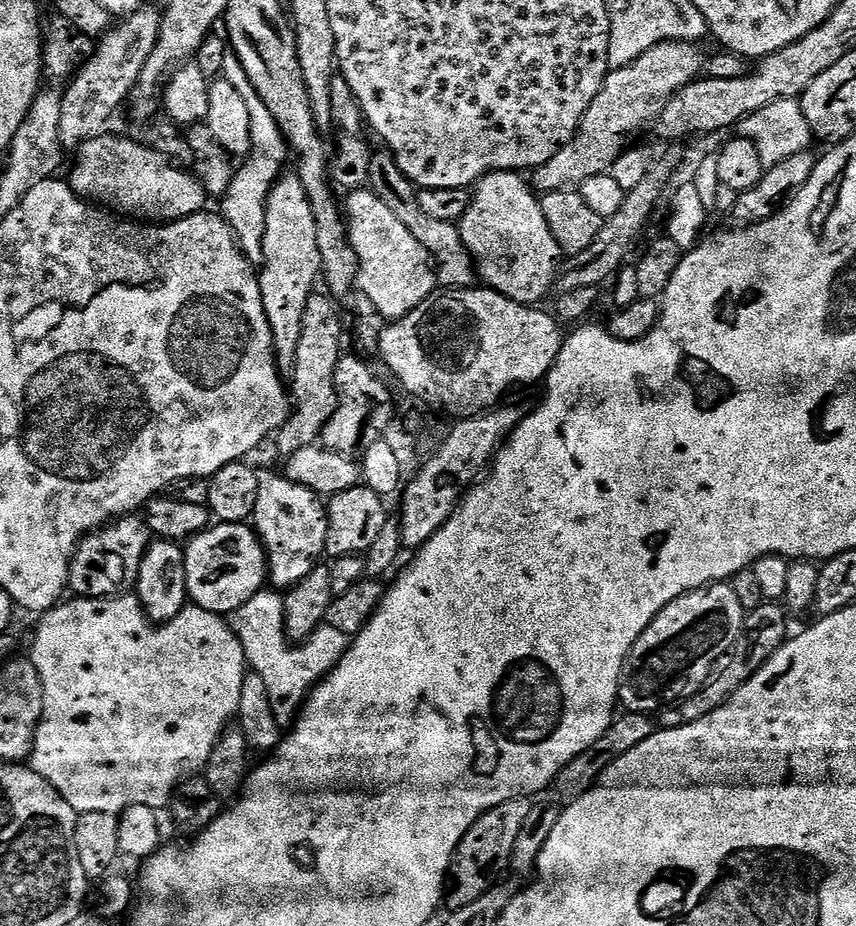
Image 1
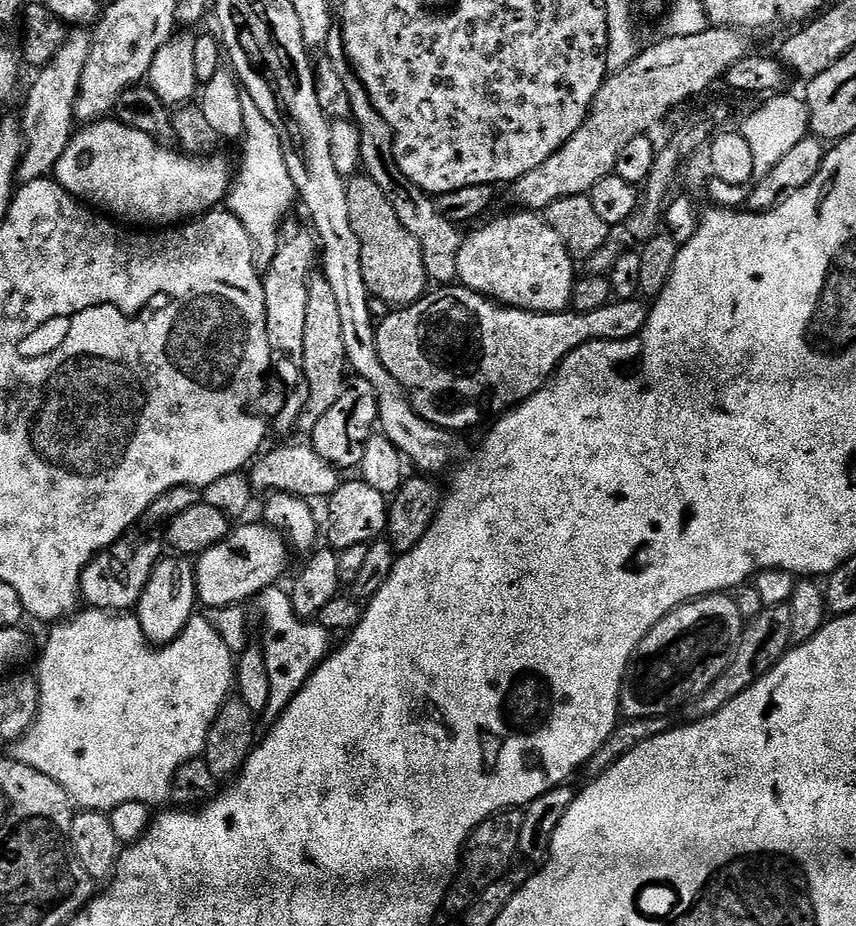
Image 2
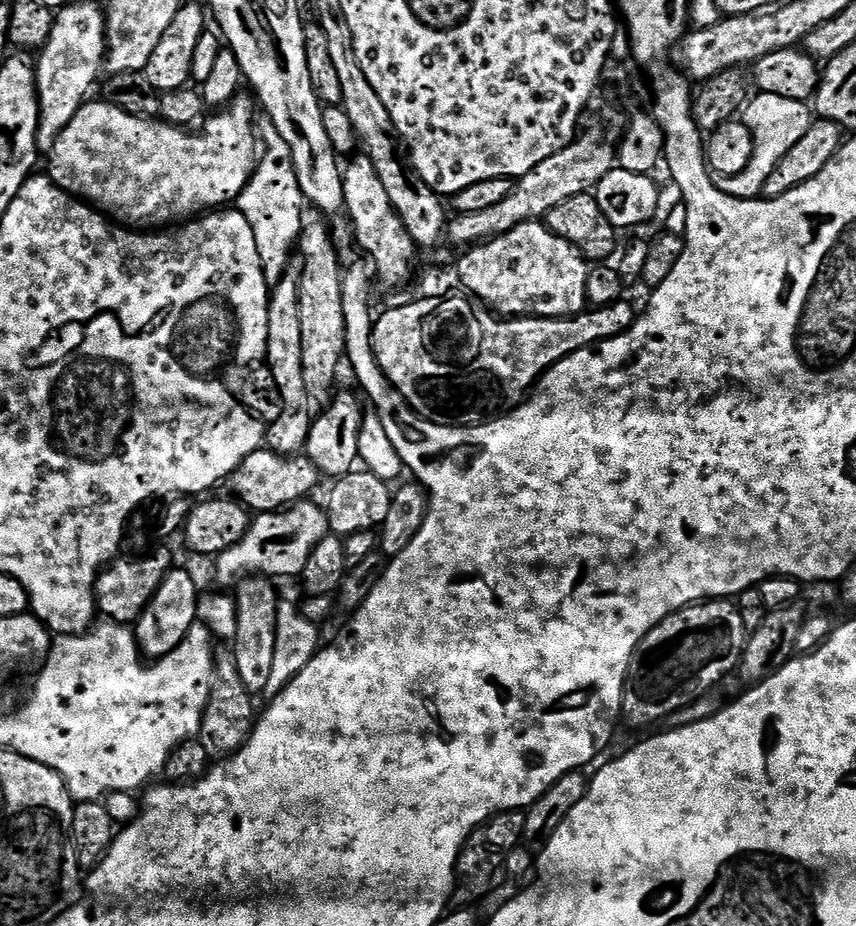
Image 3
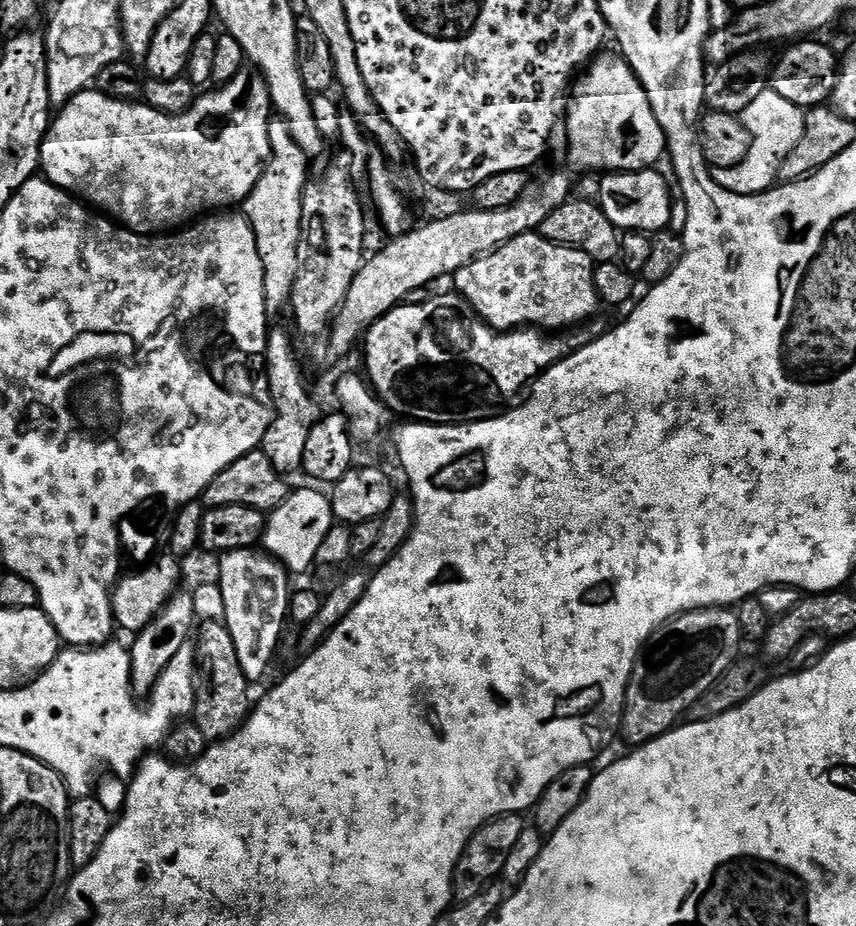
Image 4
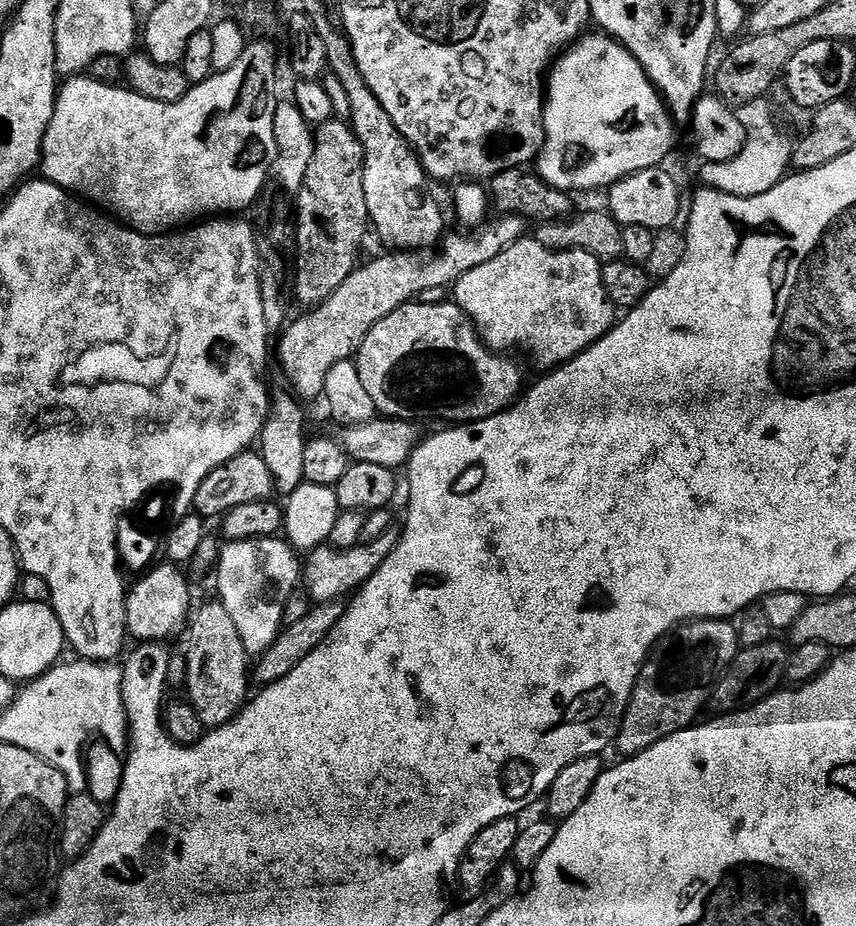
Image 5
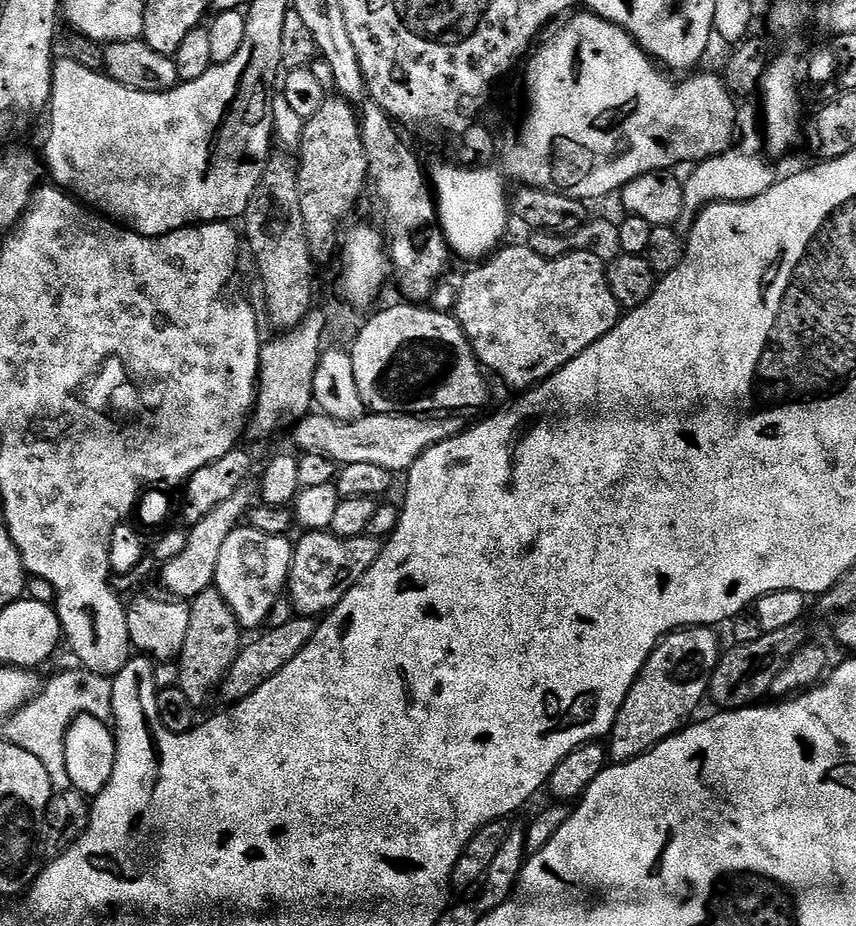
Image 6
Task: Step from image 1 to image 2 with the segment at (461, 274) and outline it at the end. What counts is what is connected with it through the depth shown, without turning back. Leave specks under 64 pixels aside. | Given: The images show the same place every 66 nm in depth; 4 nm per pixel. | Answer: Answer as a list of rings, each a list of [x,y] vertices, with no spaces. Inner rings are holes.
[[[332,27],[330,38],[326,45],[326,55],[330,62],[334,62],[334,70],[346,82],[346,90],[350,94],[352,107],[351,119],[358,126],[362,138],[362,154],[360,155],[363,171],[374,182],[378,182],[378,190],[386,194],[386,202],[394,206],[394,214],[398,214],[398,222],[414,234],[418,246],[422,250],[422,258],[426,262],[429,281],[448,284],[457,279],[456,267],[458,266],[458,250],[462,239],[462,232],[456,224],[444,217],[437,208],[437,201],[429,193],[420,189],[414,181],[402,174],[400,163],[396,161],[396,135],[392,133],[390,122],[374,106],[370,94],[364,89],[364,83],[357,78],[348,63],[348,55],[344,49],[344,35],[339,27]]]

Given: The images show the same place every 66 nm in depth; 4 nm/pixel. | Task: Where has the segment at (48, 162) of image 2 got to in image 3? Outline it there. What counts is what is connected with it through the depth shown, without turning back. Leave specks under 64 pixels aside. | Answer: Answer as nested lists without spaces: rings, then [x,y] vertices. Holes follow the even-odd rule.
[[[73,2],[56,12],[54,30],[43,48],[39,49],[40,61],[35,61],[36,89],[40,107],[40,125],[36,142],[39,151],[51,153],[56,139],[66,130],[70,118],[89,99],[88,91],[106,68],[106,12],[96,4]]]

